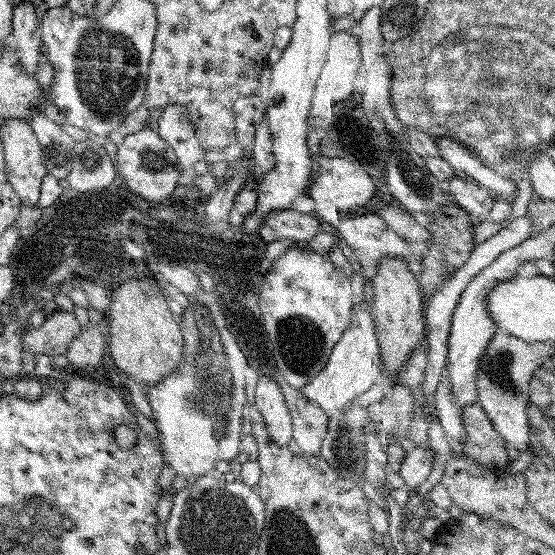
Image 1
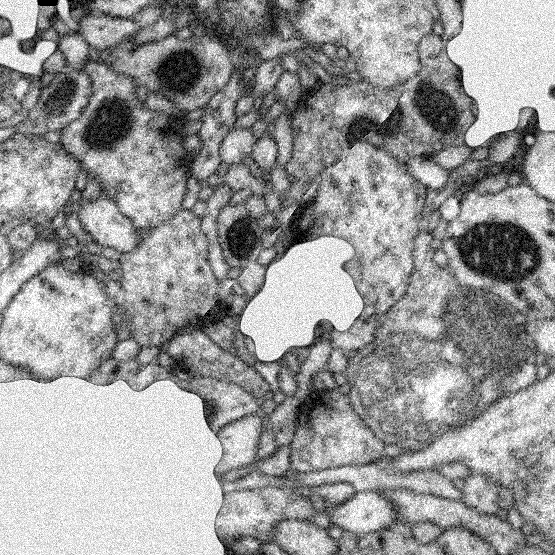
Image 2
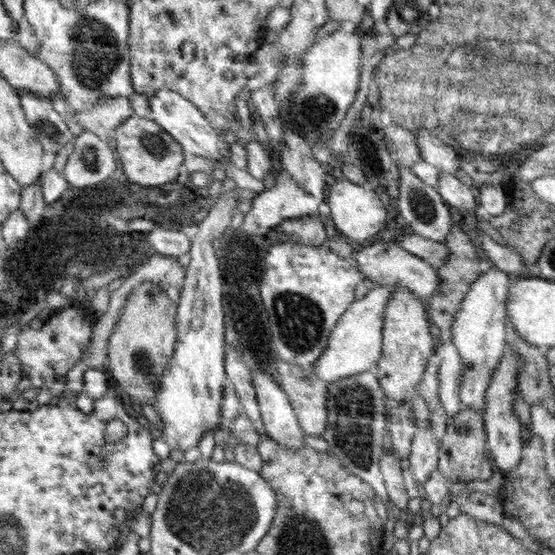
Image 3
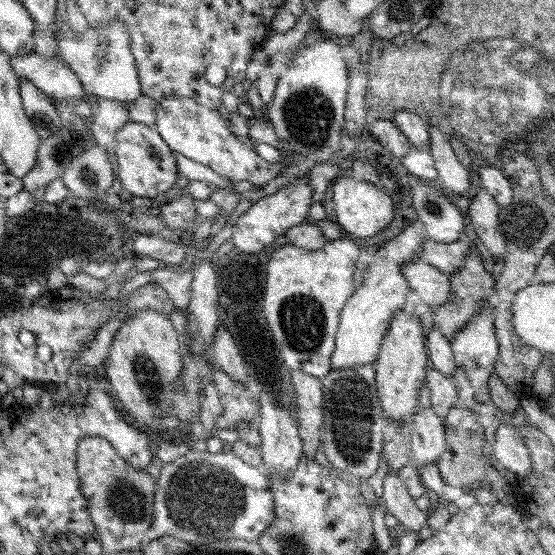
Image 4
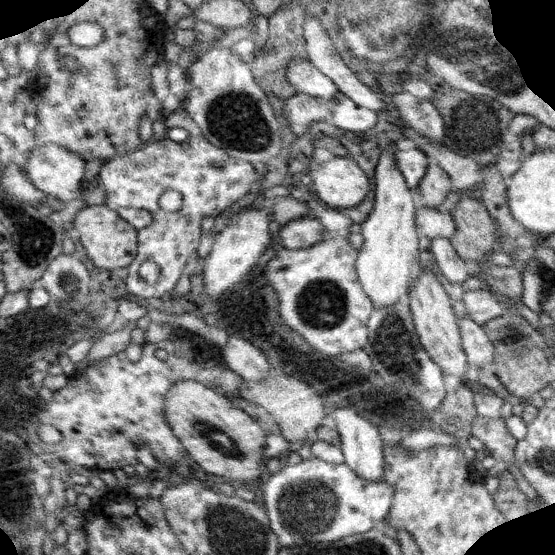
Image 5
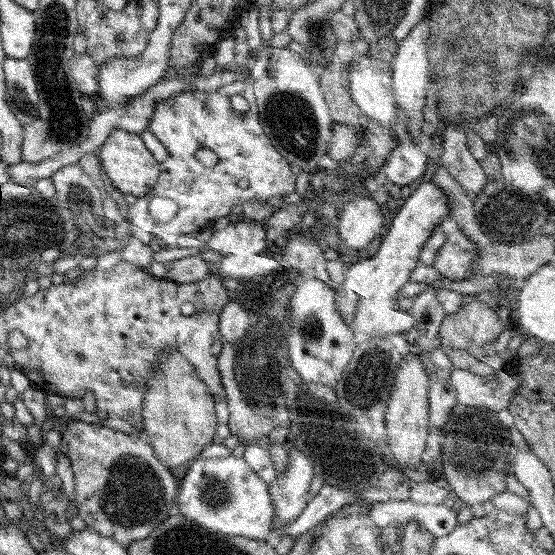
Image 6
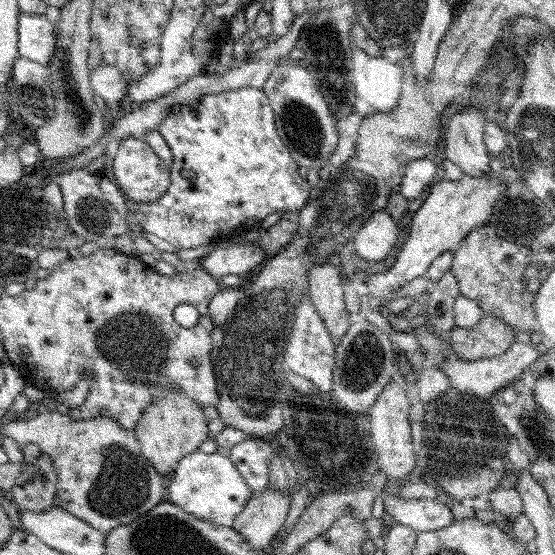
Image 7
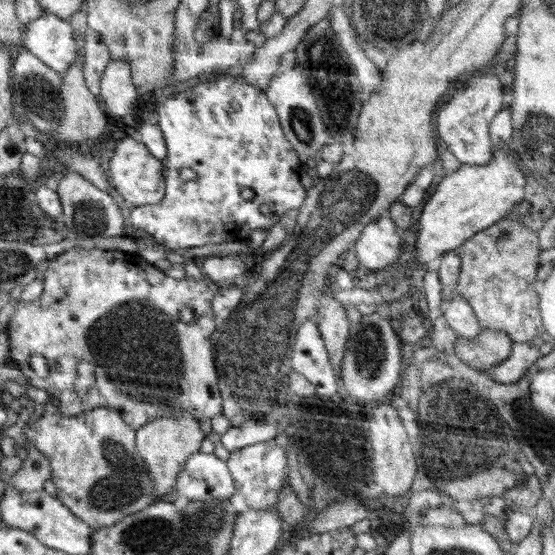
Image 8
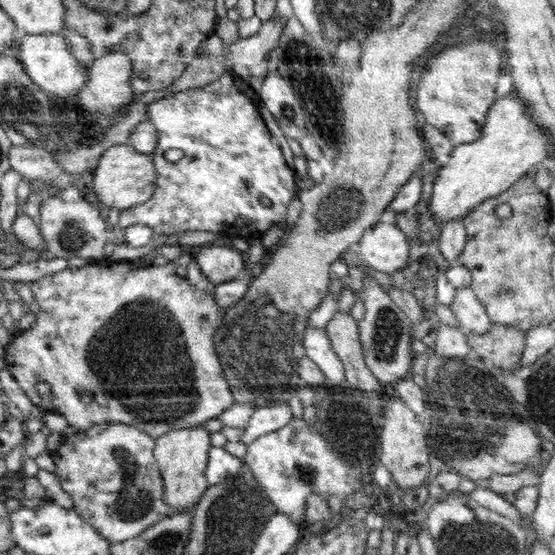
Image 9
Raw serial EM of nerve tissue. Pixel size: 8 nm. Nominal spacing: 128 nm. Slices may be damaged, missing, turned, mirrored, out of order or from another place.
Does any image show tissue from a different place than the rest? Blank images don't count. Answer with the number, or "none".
2

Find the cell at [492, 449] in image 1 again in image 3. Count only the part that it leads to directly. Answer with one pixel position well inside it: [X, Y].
[463, 453]

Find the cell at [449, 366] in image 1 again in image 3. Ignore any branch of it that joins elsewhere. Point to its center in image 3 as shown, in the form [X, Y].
[478, 332]

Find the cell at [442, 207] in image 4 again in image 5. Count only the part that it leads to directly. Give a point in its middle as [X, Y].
[412, 164]

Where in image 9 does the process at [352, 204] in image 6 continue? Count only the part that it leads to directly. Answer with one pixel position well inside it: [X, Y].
[385, 250]

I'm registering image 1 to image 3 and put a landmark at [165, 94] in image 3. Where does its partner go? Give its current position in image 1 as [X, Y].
[175, 110]

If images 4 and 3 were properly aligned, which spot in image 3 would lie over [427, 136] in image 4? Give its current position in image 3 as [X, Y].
[425, 141]

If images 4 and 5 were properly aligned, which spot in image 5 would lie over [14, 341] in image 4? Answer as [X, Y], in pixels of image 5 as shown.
[62, 438]

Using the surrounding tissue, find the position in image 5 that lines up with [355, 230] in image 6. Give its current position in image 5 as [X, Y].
[351, 197]

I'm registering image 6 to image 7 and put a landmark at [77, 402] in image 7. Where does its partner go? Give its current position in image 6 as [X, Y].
[89, 407]

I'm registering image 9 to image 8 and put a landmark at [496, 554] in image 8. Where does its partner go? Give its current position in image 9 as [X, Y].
[512, 525]

